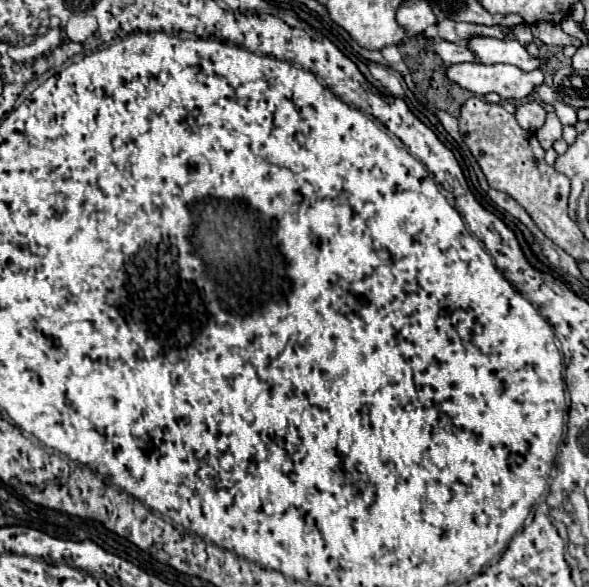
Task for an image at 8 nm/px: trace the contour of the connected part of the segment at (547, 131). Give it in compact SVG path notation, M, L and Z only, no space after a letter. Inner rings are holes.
M554 112L546 114L546 122L536 132L536 138L538 138L538 142L542 144L544 150L552 148L552 144L562 138L562 124L560 124L560 120L558 120L558 116Z

